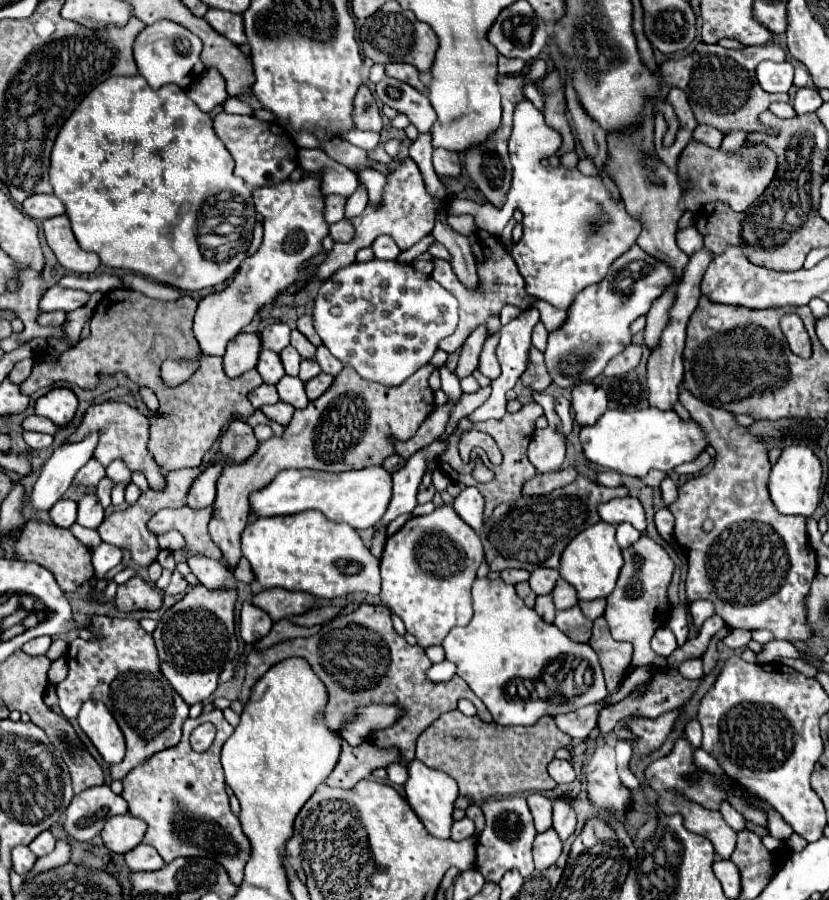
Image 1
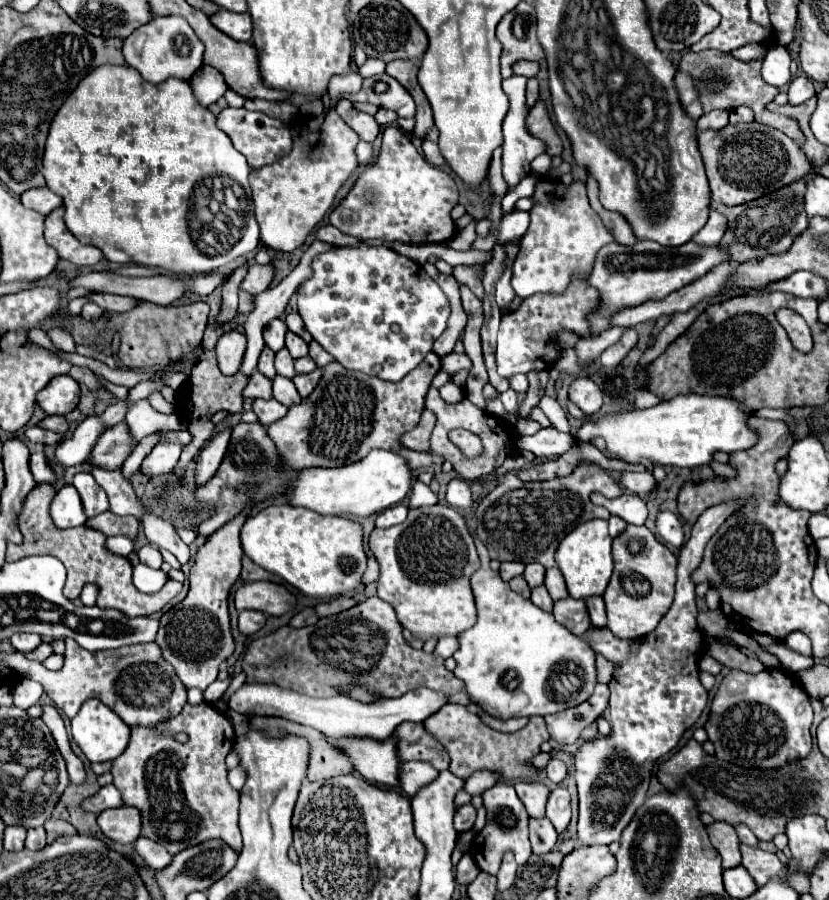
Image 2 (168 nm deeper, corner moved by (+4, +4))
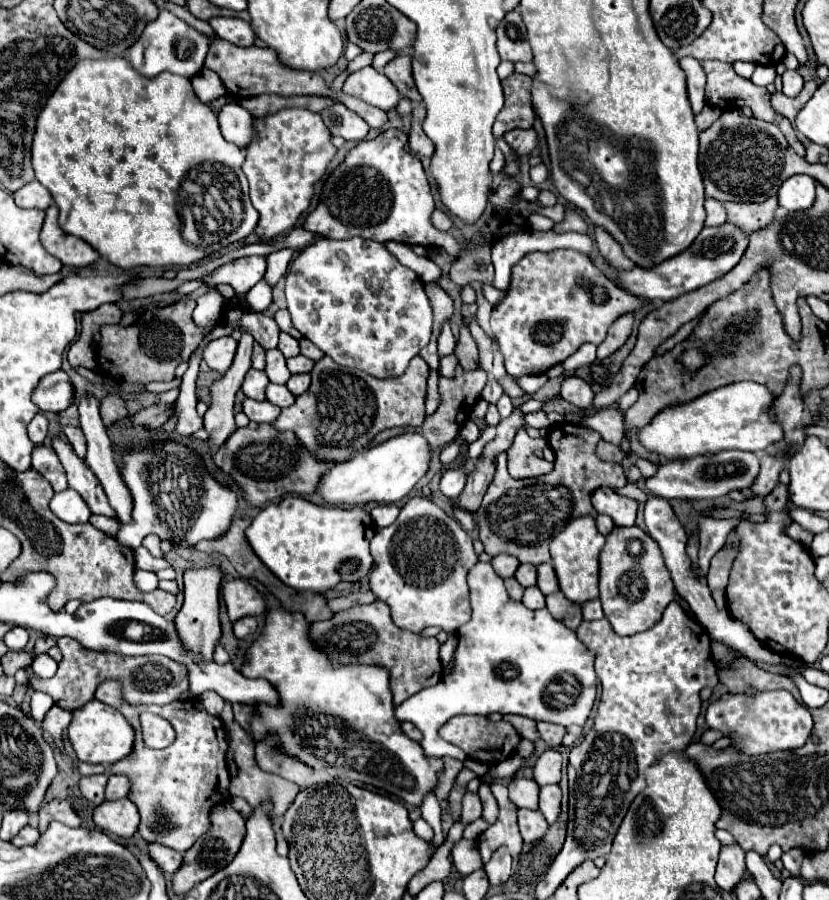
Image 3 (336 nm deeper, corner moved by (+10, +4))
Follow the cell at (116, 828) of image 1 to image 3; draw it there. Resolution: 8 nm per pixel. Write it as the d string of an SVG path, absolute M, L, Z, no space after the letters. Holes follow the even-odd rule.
M130 799L104 801L94 809L94 823L104 831L110 831L118 837L130 839L138 829L140 815L136 805Z

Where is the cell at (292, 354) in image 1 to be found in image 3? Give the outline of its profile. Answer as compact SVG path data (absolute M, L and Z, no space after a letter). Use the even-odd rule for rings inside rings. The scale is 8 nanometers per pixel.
M270 349L266 351L266 375L272 383L278 385L286 385L286 381L290 379L290 371L286 367L286 359L284 355L280 355L278 349Z

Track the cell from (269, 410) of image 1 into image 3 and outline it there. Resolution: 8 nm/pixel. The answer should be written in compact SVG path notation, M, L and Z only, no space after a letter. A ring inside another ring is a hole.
M244 399L242 411L248 415L250 421L256 423L274 423L276 417L280 415L280 407L272 405L270 401L254 401L254 399Z

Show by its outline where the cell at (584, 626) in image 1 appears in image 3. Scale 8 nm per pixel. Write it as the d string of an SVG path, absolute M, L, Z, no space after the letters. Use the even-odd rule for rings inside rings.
M560 591L546 597L546 607L548 607L548 611L552 613L554 619L562 621L570 629L576 629L580 625L580 621L582 621L580 605L568 601Z

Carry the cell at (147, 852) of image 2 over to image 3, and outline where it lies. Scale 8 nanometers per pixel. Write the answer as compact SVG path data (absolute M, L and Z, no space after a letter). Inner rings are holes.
M150 843L148 853L152 853L152 859L156 859L158 867L164 869L164 873L176 873L182 867L182 853L174 851L170 847L164 847L160 843Z

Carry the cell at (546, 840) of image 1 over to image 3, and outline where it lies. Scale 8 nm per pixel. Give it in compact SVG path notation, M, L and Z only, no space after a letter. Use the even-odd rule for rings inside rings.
M518 809L518 825L520 825L520 833L526 843L542 839L544 831L548 829L544 815L540 815L540 811L532 811L532 809Z

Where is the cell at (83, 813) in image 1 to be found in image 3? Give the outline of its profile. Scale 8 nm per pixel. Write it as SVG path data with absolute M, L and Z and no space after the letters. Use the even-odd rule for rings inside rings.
M110 775L106 785L106 799L122 799L130 791L130 779L126 775Z

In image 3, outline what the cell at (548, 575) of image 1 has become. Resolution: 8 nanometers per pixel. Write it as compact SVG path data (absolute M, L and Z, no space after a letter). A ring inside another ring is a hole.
M528 563L526 565L520 565L514 577L518 579L518 583L522 587L532 587L532 585L536 585L536 567L534 565L528 565Z

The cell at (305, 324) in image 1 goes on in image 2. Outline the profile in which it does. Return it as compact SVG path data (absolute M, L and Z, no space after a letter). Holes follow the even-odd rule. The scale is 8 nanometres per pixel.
M292 311L292 313L288 313L288 315L286 315L286 325L288 325L288 329L290 329L292 333L300 335L300 337L302 337L302 339L306 339L308 343L312 341L312 337L308 335L308 331L306 331L306 327L304 327L302 317L300 317L296 311Z

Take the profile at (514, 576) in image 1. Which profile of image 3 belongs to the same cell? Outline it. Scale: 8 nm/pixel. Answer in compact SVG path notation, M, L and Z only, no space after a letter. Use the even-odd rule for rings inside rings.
M496 555L496 557L492 559L492 567L494 567L494 571L496 571L502 579L514 577L518 565L520 565L520 561L518 561L516 557L512 557L512 555Z

